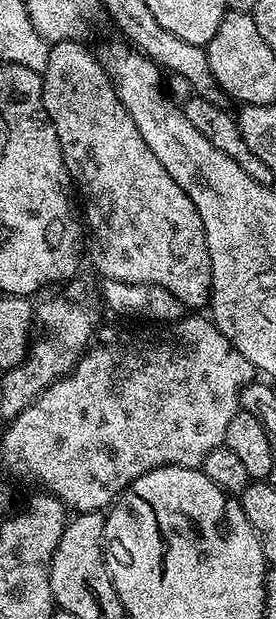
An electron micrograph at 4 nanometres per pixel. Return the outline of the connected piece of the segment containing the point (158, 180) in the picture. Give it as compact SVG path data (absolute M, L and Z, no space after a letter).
M68 39L50 46L47 65L41 75L41 92L43 109L51 125L55 125L70 180L79 192L80 202L81 199L85 202L83 223L87 228L88 262L89 259L93 262L102 280L159 286L173 294L182 308L204 308L213 287L213 274L203 221L199 221L199 213L195 205L191 205L191 197L171 181L171 173L163 169L159 157L155 157L147 141L143 141L143 133L139 133L135 121L131 121L131 113L127 113L123 101L119 101L102 60L98 56L96 59L83 44Z

